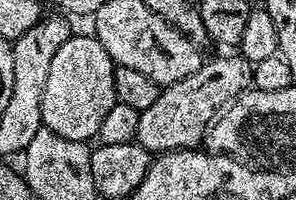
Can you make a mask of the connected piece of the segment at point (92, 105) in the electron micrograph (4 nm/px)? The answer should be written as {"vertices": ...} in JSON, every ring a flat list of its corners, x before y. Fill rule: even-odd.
{"vertices":[[95,36,69,37,62,47,58,47,58,55,54,55,50,63,46,91,42,91,44,128,62,135,62,139,91,142,91,137,99,134,102,118,108,114,110,107,116,105,115,70,112,56]]}

